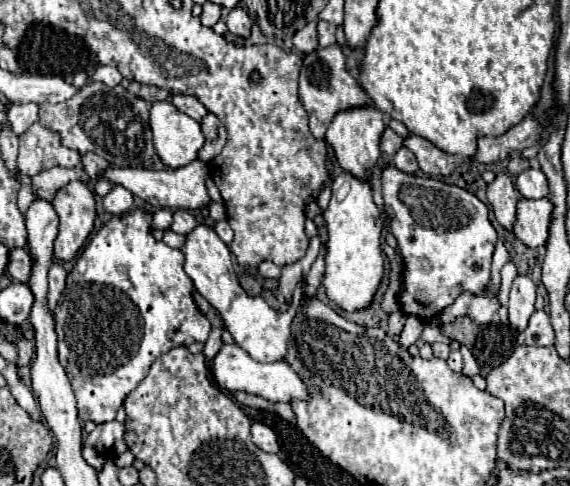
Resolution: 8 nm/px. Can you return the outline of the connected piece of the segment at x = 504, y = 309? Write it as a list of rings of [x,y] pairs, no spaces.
[[[508,262],[504,265],[504,268],[501,269],[501,286],[499,290],[499,301],[501,307],[498,311],[500,316],[500,321],[503,324],[508,324],[508,301],[509,293],[512,282],[516,275],[518,274],[517,268],[513,262]]]

